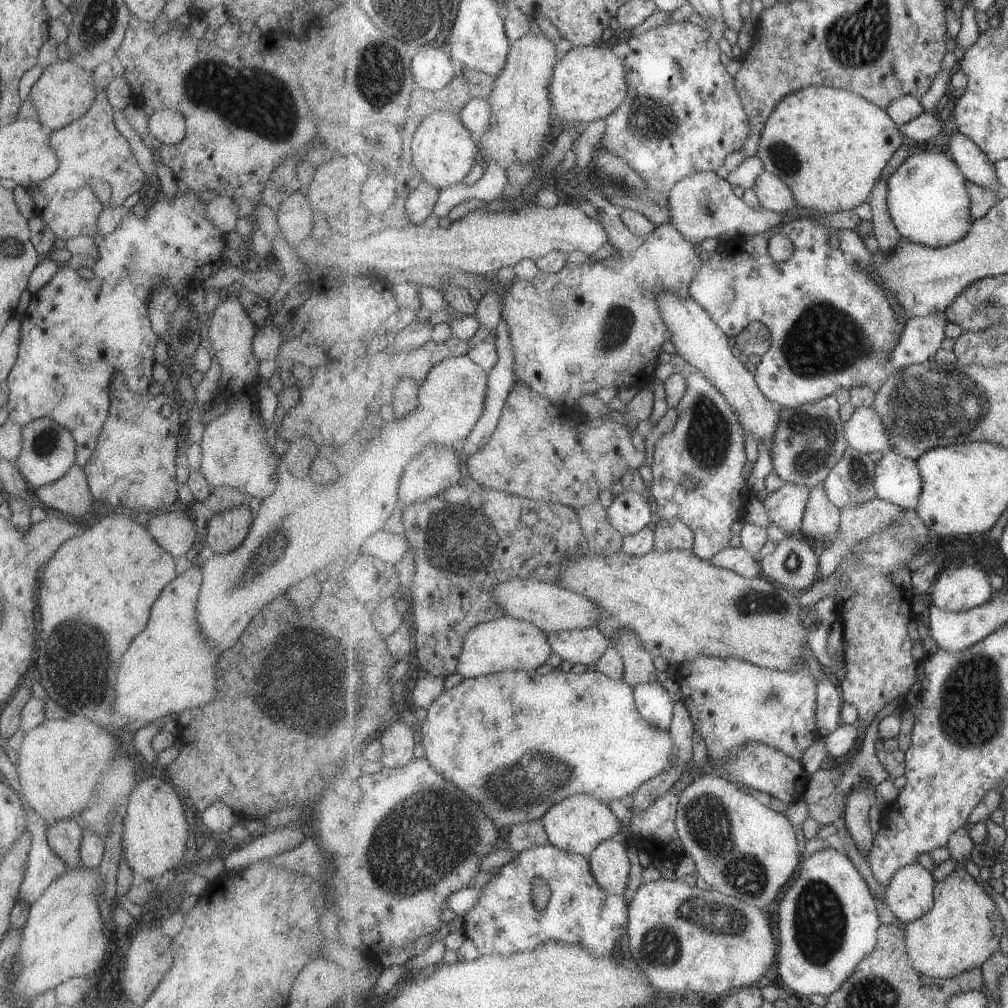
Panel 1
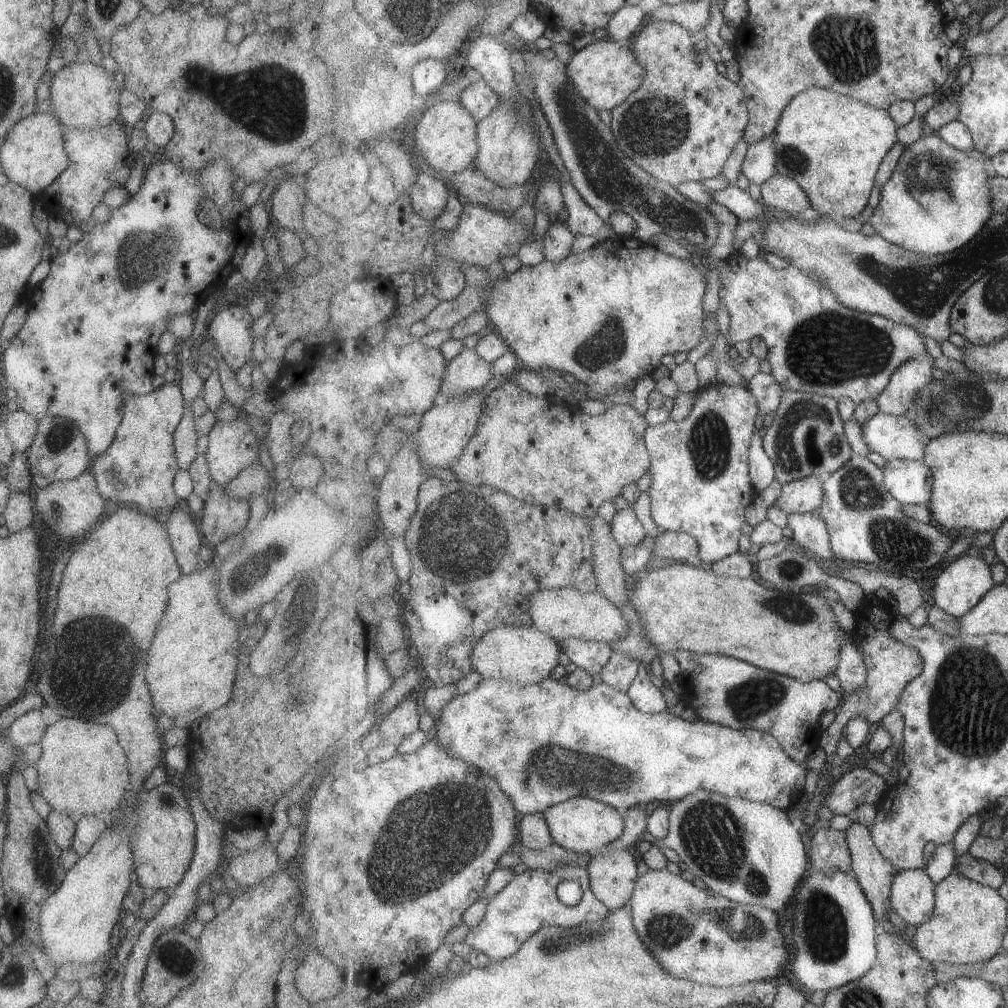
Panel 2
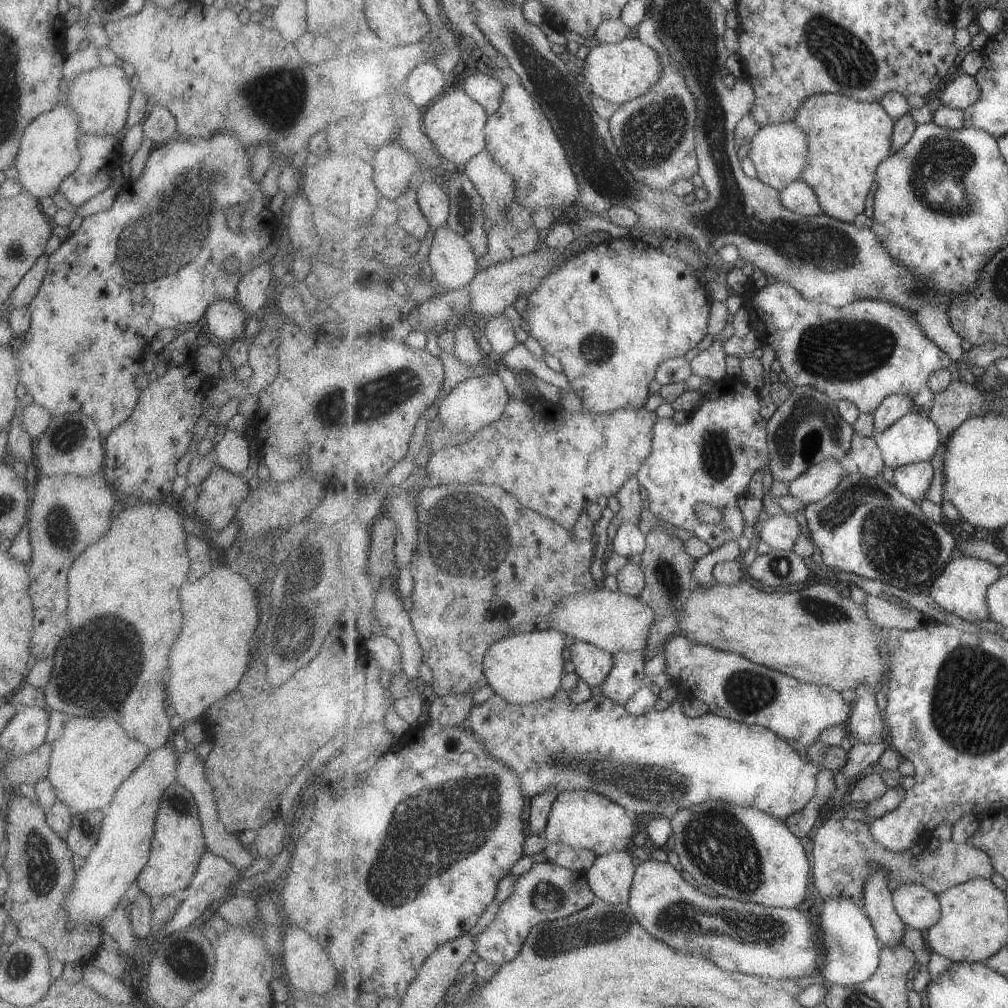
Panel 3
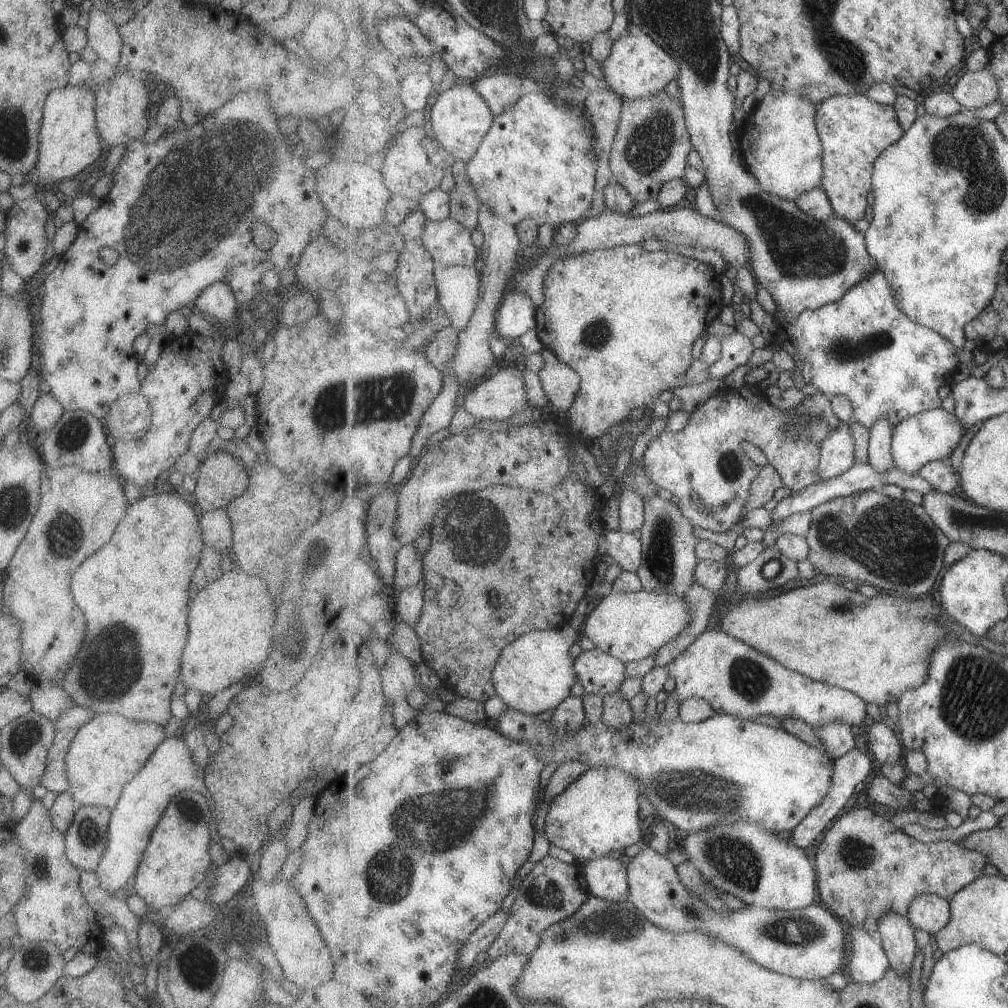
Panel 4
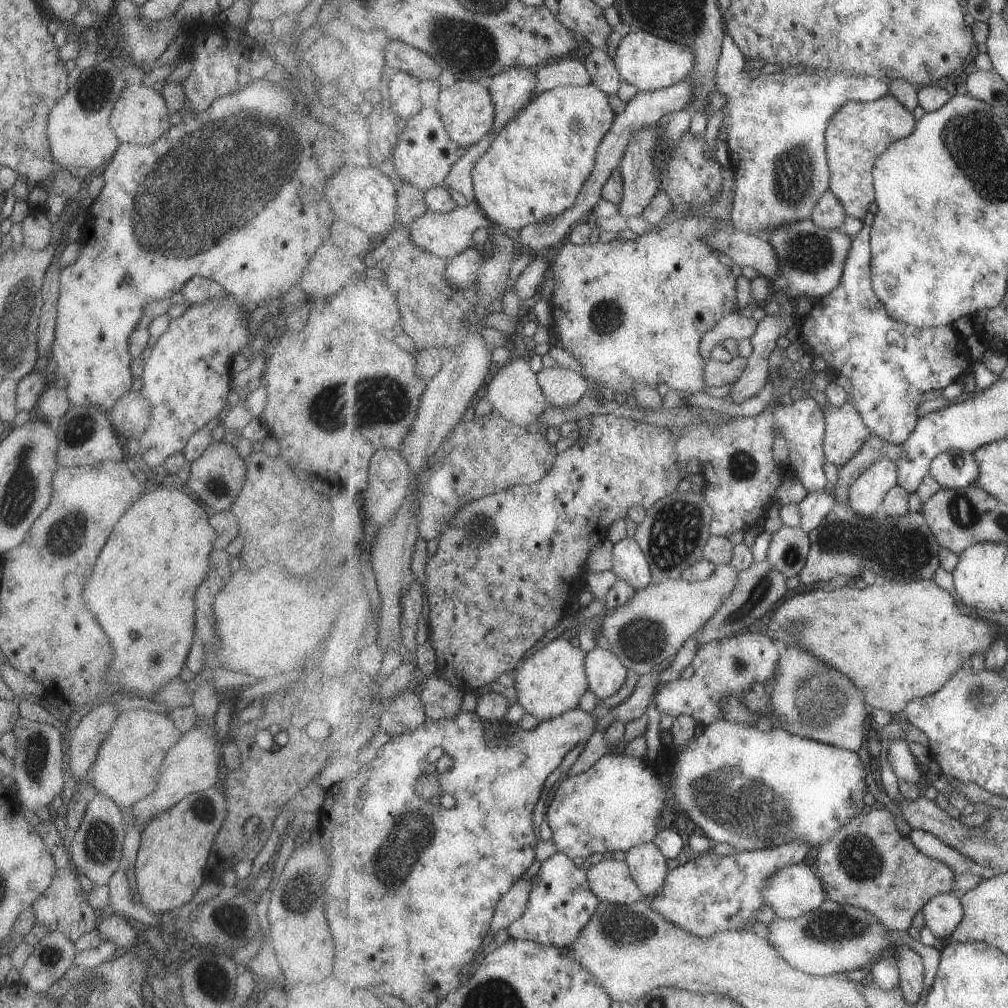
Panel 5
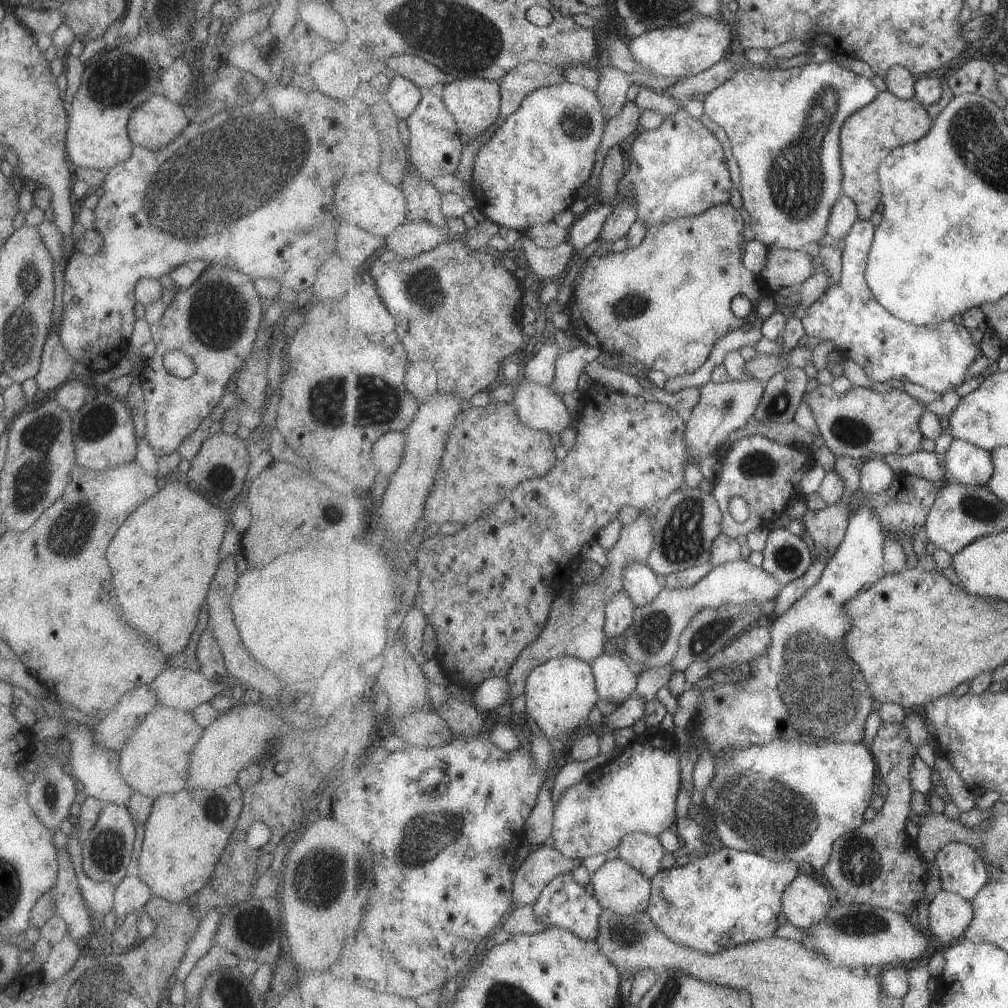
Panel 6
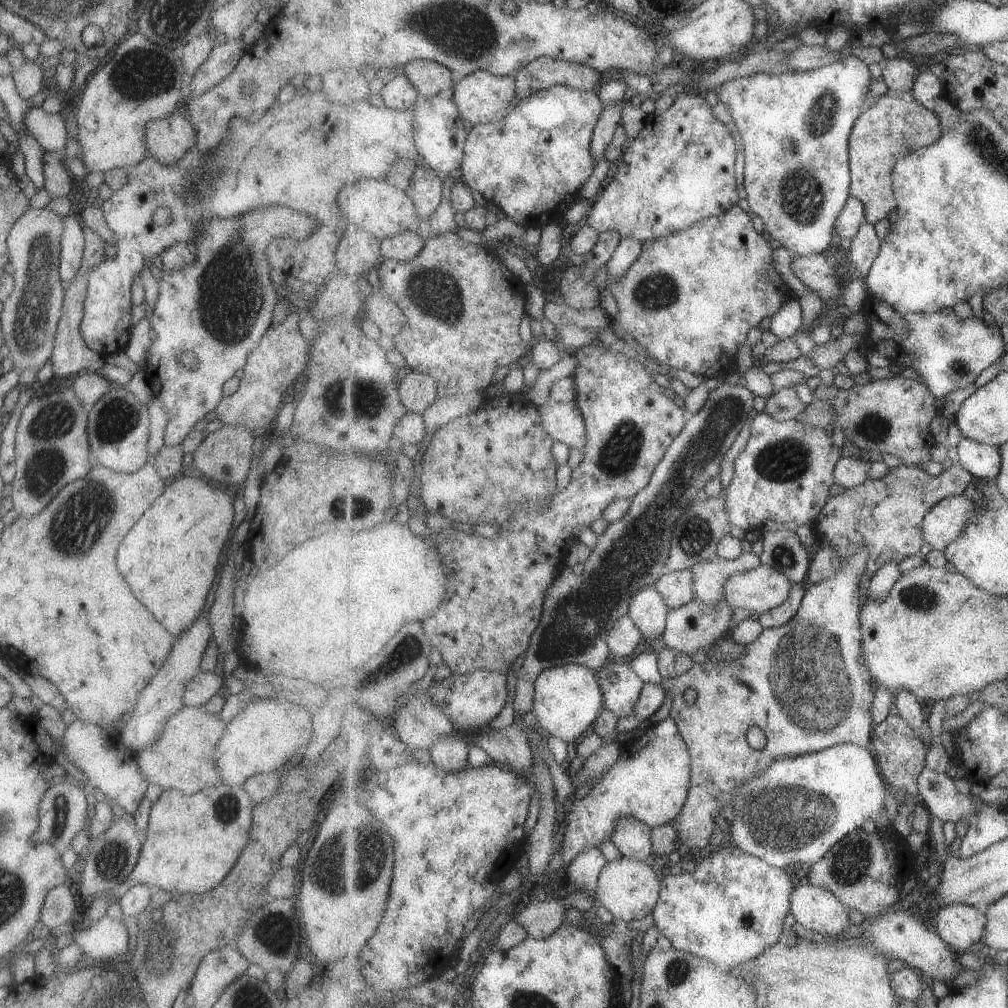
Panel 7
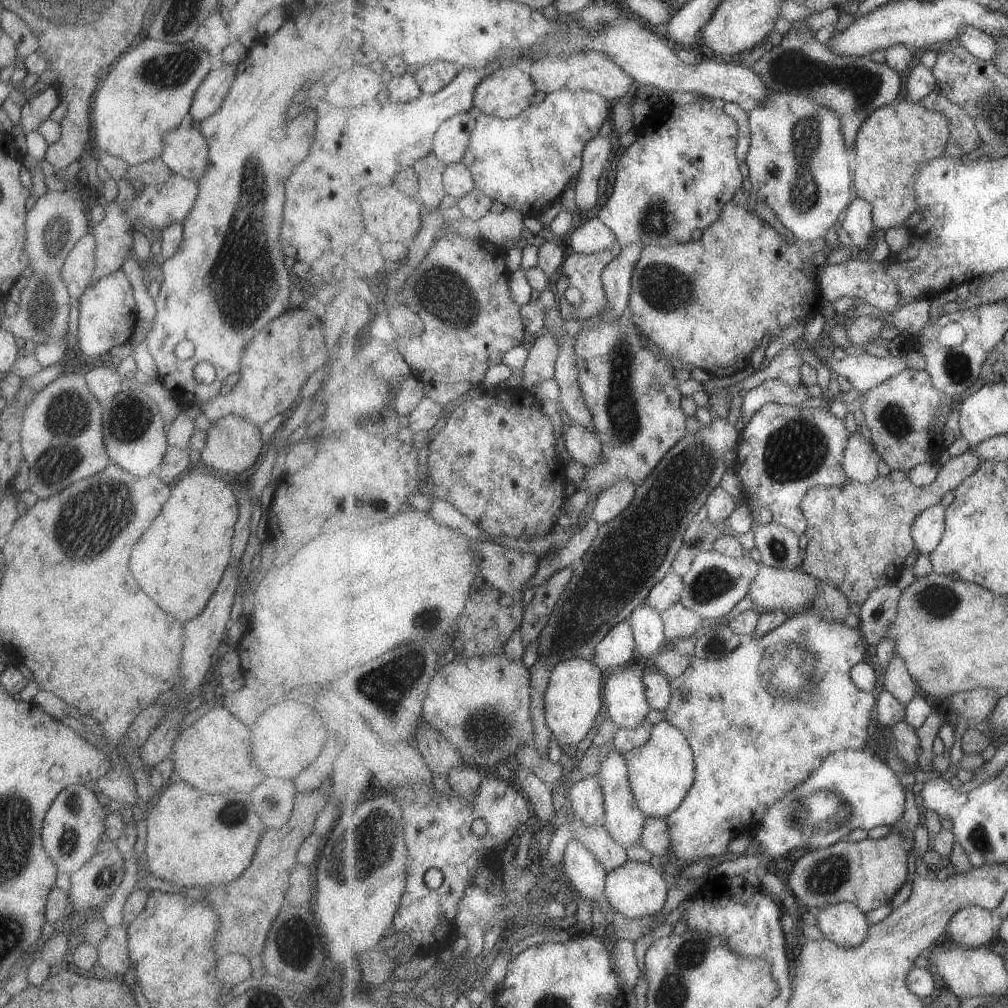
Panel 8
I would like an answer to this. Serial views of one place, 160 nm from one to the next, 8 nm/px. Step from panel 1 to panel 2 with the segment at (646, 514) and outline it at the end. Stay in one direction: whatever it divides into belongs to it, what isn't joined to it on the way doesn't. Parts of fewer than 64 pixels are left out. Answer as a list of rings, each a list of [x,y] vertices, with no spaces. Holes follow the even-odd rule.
[[[632,504],[617,511],[611,523],[614,537],[621,548],[640,545],[647,536],[641,520],[633,512]]]

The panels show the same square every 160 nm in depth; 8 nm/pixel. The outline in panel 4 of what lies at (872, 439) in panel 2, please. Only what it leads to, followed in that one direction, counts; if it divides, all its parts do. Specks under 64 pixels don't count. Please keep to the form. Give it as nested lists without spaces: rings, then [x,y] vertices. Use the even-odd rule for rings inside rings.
[[[942,407],[911,416],[909,419],[903,420],[901,424],[897,424],[894,429],[891,450],[893,450],[895,467],[907,474],[918,476],[925,464],[947,459],[957,448],[957,444],[961,442],[963,434],[965,434],[965,428],[959,422],[959,418]]]

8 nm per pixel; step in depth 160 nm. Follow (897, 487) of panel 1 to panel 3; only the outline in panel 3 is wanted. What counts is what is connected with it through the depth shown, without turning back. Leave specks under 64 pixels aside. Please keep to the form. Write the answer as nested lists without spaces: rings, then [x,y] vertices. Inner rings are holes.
[[[930,461],[913,463],[894,469],[895,486],[911,500],[925,500],[927,492],[933,480],[933,464]]]

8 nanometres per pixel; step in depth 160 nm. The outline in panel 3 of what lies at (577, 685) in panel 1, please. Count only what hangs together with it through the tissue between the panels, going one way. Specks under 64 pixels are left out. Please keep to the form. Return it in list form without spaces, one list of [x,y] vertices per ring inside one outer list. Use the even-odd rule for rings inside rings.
[[[676,687],[677,701],[672,702],[662,711],[650,710],[647,714],[635,716],[630,713],[626,707],[614,703],[609,697],[596,692],[588,701],[579,704],[557,704],[553,697],[543,699],[539,702],[529,703],[526,705],[514,705],[497,694],[493,694],[488,701],[480,706],[475,705],[469,715],[467,726],[469,730],[476,734],[487,747],[487,750],[499,760],[502,760],[508,767],[511,767],[519,776],[522,782],[522,791],[526,798],[531,801],[532,798],[547,790],[548,788],[557,789],[560,794],[565,791],[575,791],[577,789],[592,790],[599,794],[608,796],[611,800],[621,804],[631,813],[649,814],[654,813],[656,816],[665,816],[672,818],[680,810],[689,808],[691,805],[700,805],[708,800],[723,800],[723,802],[733,802],[733,804],[741,804],[743,807],[753,807],[761,809],[763,812],[772,814],[781,820],[787,820],[791,814],[803,810],[807,803],[815,796],[817,790],[818,776],[821,767],[811,761],[805,761],[797,750],[793,750],[790,742],[785,737],[779,736],[776,732],[769,730],[761,725],[750,725],[740,723],[732,718],[719,716],[711,712],[705,713],[700,717],[689,717],[683,712],[681,701],[686,698],[684,694]]]

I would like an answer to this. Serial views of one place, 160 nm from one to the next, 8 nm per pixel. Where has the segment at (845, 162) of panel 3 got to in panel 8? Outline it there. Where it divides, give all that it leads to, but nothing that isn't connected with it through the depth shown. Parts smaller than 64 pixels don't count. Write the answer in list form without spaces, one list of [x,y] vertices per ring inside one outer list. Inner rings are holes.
[[[908,98],[896,106],[887,105],[878,108],[863,123],[856,142],[853,188],[856,196],[868,200],[874,206],[874,223],[877,229],[893,226],[910,227],[913,224],[920,208],[914,191],[916,176],[924,165],[946,155],[951,134],[950,120],[946,114],[929,110],[921,106],[919,102],[911,102]]]

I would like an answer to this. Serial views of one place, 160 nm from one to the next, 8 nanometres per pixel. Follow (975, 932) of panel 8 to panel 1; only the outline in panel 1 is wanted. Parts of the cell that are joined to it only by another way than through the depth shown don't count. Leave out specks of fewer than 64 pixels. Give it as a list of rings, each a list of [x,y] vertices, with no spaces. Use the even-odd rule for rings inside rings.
[[[921,864],[904,866],[890,880],[886,904],[897,921],[906,926],[933,908],[936,884],[931,871]]]

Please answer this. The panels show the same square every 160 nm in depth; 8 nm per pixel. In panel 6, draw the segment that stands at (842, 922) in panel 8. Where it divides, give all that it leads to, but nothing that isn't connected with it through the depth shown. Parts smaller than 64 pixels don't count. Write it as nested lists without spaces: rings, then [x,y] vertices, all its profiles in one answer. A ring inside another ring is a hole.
[[[799,874],[785,890],[783,914],[792,925],[805,930],[824,920],[833,902],[833,893],[817,878]]]

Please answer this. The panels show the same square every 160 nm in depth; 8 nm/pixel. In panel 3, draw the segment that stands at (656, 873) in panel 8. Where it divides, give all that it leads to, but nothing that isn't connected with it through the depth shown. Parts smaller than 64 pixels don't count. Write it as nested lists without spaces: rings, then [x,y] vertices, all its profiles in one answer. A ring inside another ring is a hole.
[[[630,850],[599,855],[587,871],[597,898],[614,905],[628,903],[638,864]]]

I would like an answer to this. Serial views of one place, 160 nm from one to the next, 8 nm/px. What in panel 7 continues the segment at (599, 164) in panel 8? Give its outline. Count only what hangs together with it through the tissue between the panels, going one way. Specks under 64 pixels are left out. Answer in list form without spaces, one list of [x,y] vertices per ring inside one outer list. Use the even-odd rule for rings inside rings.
[[[627,98],[619,100],[617,104],[613,104],[613,108],[605,109],[601,114],[601,119],[597,124],[592,142],[593,158],[595,163],[599,162],[600,158],[605,158],[609,144],[613,142],[614,135],[622,122],[622,114],[627,104]]]

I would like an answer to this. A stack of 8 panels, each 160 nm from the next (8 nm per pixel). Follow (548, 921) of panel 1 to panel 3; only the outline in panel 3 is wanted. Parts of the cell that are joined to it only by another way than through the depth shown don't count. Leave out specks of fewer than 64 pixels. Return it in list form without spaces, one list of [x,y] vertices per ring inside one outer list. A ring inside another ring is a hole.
[[[545,860],[524,875],[513,888],[513,894],[501,905],[495,920],[476,938],[476,953],[487,962],[500,966],[520,955],[529,933],[537,924],[568,917],[587,908],[597,898],[590,887],[587,872],[569,870],[556,862]]]

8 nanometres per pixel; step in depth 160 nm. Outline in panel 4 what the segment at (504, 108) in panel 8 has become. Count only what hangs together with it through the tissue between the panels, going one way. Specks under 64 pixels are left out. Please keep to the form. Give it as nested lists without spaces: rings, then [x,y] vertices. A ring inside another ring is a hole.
[[[460,83],[443,92],[431,108],[430,122],[435,137],[456,161],[471,162],[476,156],[485,136],[493,127],[495,119],[492,109],[471,83]]]

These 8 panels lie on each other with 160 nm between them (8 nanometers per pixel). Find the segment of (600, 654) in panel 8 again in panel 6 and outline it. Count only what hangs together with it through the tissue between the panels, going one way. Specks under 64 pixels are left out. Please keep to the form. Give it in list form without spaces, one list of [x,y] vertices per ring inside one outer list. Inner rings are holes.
[[[626,591],[619,592],[619,594],[613,596],[613,600],[609,600],[606,609],[606,626],[605,636],[611,640],[616,639],[620,642],[620,637],[627,632],[627,628],[633,624],[633,616],[635,615],[636,605],[631,596]]]

